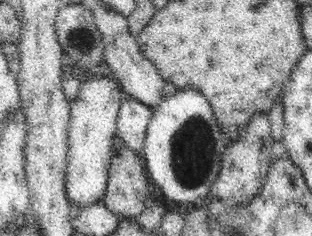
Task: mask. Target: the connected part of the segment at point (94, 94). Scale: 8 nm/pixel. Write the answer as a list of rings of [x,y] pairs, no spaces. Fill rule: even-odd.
[[[114,77],[86,78],[81,83],[78,96],[71,101],[71,113],[68,125],[68,152],[65,174],[65,187],[69,204],[88,206],[98,200],[103,200],[108,182],[108,172],[111,162],[112,143],[117,134],[117,118],[121,100],[126,97],[120,92],[119,81]]]

